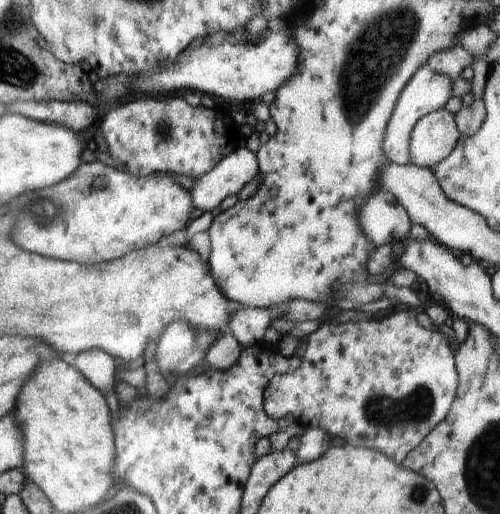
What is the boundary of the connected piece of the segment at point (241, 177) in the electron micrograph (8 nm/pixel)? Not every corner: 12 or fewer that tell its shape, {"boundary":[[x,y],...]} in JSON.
{"boundary":[[242,144],[189,190],[194,208],[211,212],[259,175]]}

